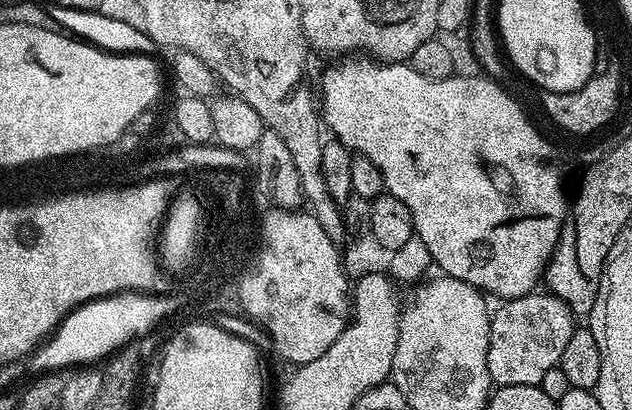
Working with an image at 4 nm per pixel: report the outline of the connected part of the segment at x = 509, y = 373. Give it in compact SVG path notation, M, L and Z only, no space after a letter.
M533 293L517 299L509 299L499 304L500 308L491 312L490 343L486 349L486 369L496 387L506 385L538 385L550 369L560 366L562 352L570 342L570 333L574 333L578 323L572 311L558 296L551 293Z

